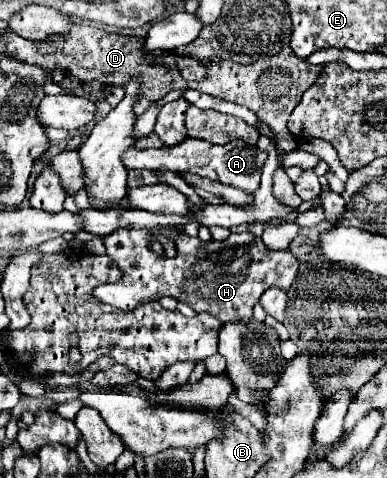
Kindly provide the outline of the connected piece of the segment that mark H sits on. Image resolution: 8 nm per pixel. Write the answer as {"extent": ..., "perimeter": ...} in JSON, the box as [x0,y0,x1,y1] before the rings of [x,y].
{"extent":[93,229,299,323],"perimeter":[[[117,229],[115,233],[111,233],[103,239],[107,255],[119,265],[119,269],[123,271],[123,279],[117,283],[111,283],[111,285],[99,285],[93,293],[99,301],[105,301],[105,303],[125,311],[125,309],[137,307],[141,301],[151,301],[151,299],[161,299],[165,295],[171,295],[177,301],[185,301],[195,311],[207,311],[207,313],[215,315],[221,323],[239,321],[239,319],[249,321],[253,315],[253,305],[257,303],[257,299],[269,287],[279,287],[279,289],[287,291],[289,285],[293,283],[295,275],[297,275],[297,269],[299,269],[299,261],[289,251],[273,251],[253,233],[235,235],[235,237],[239,237],[239,243],[233,239],[205,243],[199,237],[181,235],[181,239],[175,243],[177,255],[171,259],[157,255],[150,249],[150,244],[156,241],[153,236],[158,236],[159,233],[177,237],[177,233],[171,229]]]}

